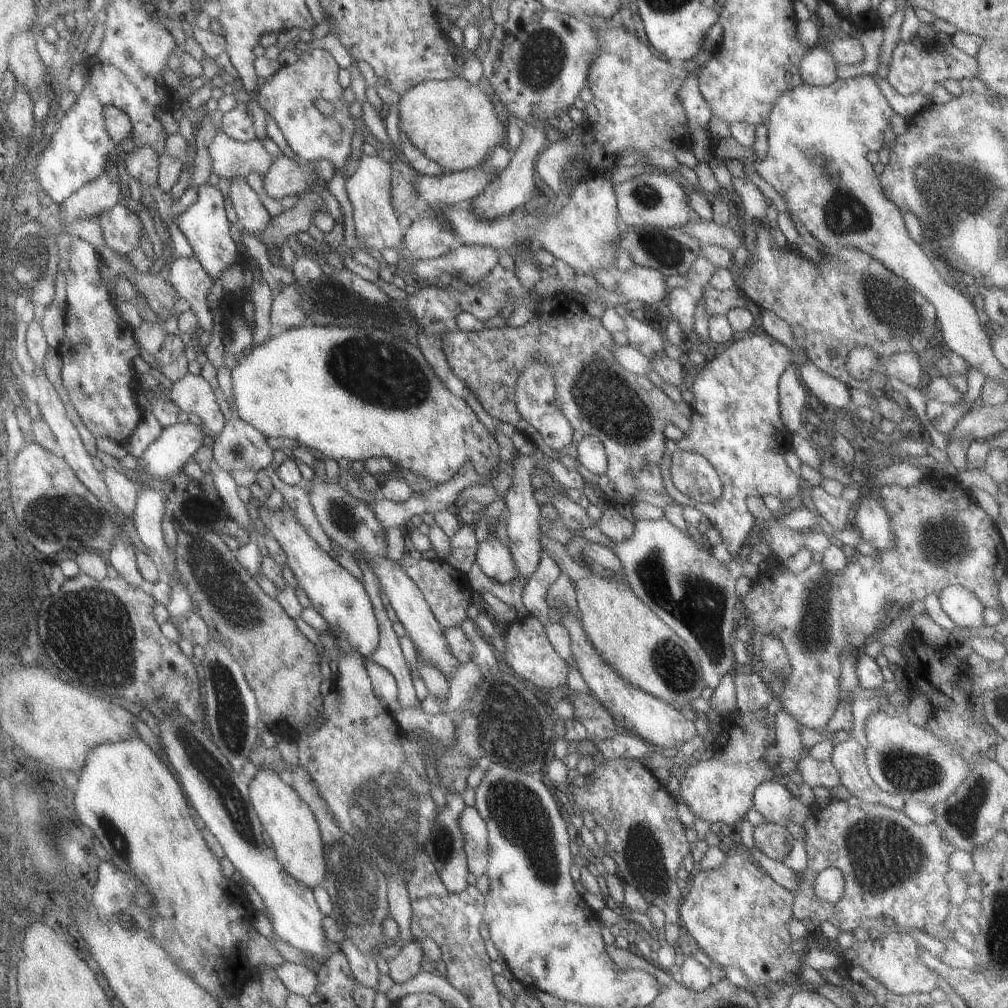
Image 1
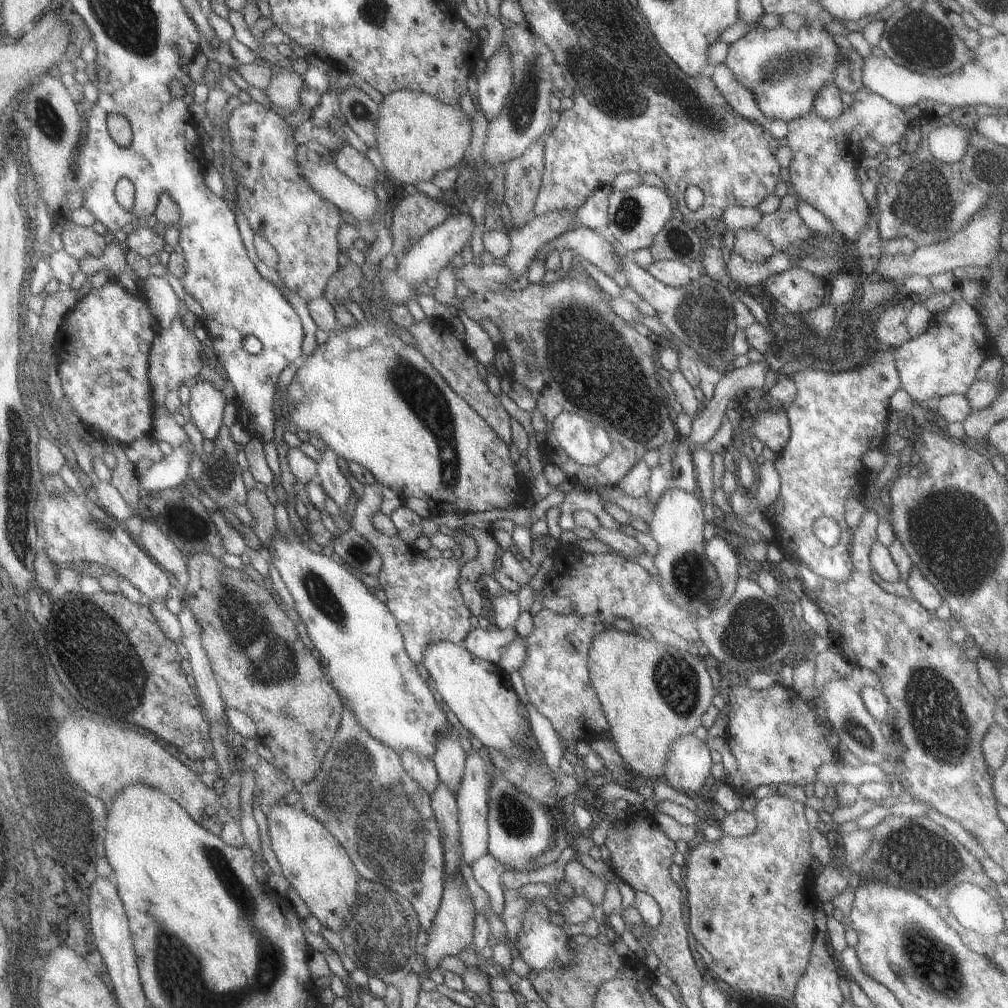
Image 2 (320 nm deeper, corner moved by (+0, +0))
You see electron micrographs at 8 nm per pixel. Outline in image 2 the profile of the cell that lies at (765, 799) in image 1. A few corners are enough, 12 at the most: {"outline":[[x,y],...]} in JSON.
{"outline":[[801,803],[690,845],[686,927],[738,991],[789,1000],[816,932]]}

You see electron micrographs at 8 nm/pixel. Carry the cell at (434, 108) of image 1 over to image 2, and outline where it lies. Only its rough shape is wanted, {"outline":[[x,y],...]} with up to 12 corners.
{"outline":[[395,89],[378,103],[374,149],[398,186],[466,157],[459,106]]}

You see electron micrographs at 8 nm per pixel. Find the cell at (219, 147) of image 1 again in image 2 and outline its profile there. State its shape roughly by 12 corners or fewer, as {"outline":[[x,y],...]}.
{"outline":[[296,146],[310,189],[333,203],[371,243],[377,198],[334,165],[339,149]]}

